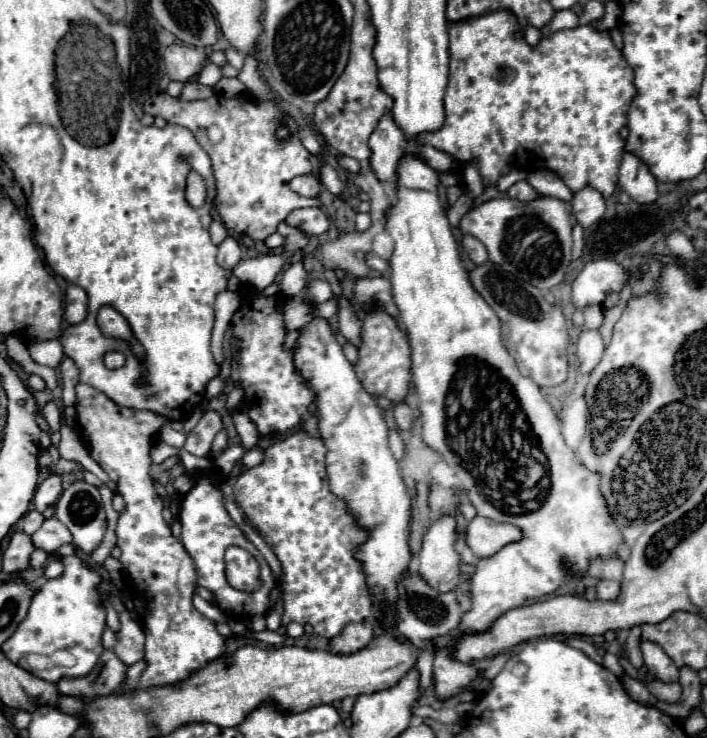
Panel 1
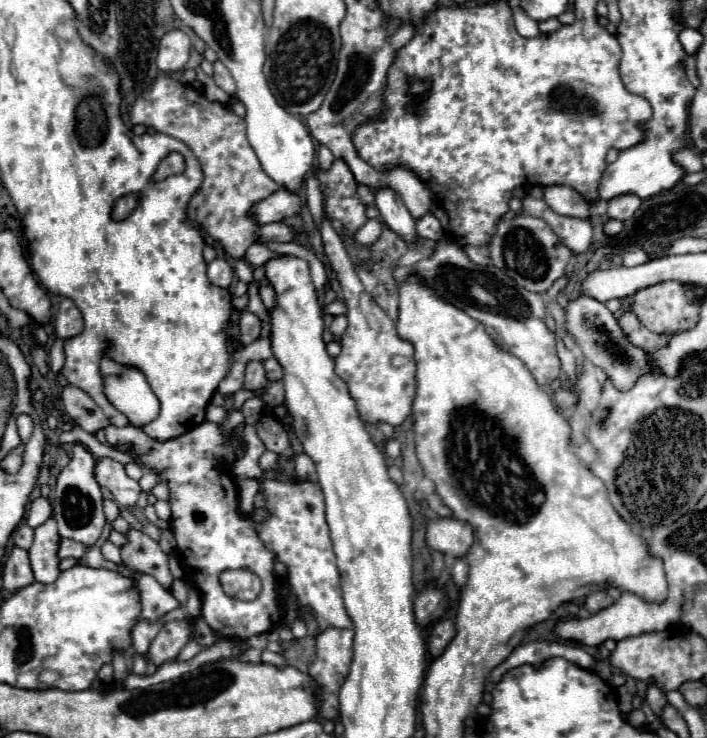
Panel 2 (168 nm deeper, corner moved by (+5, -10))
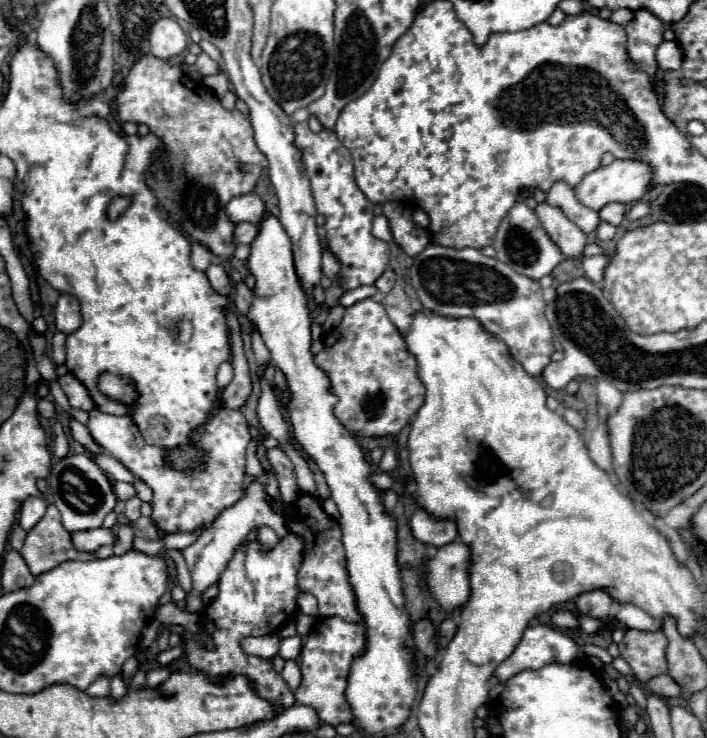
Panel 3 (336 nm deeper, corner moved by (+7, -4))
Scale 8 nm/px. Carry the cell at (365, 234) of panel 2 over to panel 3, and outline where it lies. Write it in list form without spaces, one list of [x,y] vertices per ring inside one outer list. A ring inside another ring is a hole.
[[[381,214],[375,218],[373,222],[373,234],[379,238],[379,240],[385,240],[385,242],[393,242],[393,236],[391,236],[391,228],[389,228],[389,220]]]

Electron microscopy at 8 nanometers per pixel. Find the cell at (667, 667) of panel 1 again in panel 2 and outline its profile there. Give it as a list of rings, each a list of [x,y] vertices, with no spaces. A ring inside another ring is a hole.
[[[649,682],[649,686],[647,686],[647,702],[649,702],[649,706],[653,708],[653,712],[659,716],[659,714],[661,714],[661,708],[667,704],[665,692],[659,688],[659,684]]]

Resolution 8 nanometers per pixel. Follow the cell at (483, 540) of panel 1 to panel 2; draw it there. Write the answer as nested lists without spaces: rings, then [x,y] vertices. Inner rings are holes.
[[[441,518],[429,522],[427,544],[443,554],[463,558],[473,546],[473,526],[457,518]]]

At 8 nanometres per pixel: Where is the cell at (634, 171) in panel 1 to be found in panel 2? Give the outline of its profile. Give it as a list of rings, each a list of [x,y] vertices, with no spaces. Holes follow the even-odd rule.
[[[621,194],[609,200],[609,208],[607,208],[607,216],[609,218],[617,218],[617,220],[627,220],[635,214],[635,210],[639,208],[641,198],[635,194]]]

